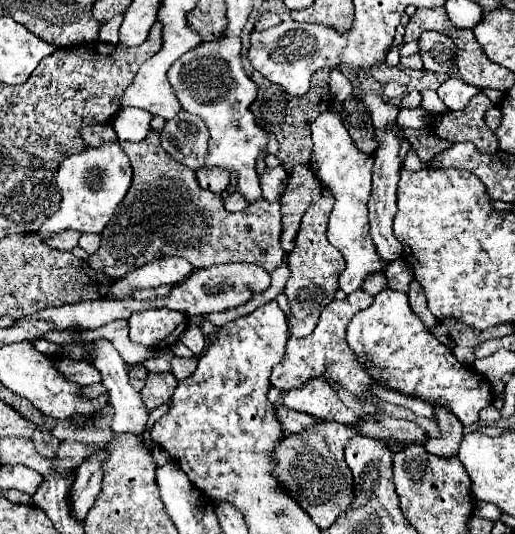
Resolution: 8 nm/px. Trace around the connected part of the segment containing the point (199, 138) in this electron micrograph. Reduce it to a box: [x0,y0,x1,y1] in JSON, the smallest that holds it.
[161,110,209,170]

